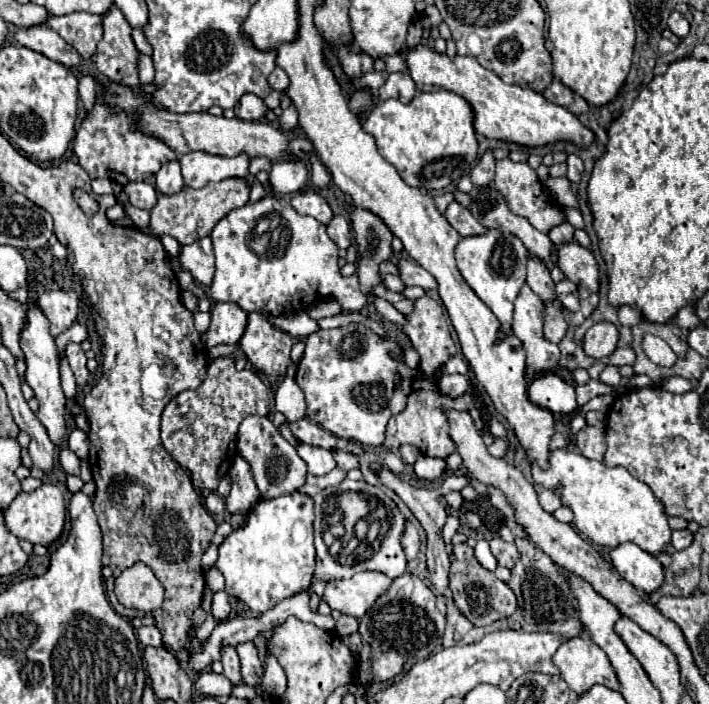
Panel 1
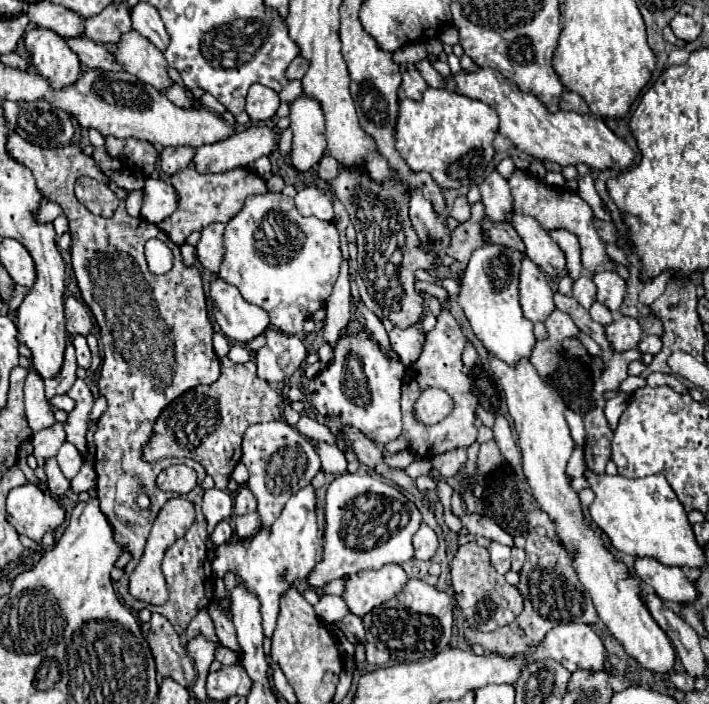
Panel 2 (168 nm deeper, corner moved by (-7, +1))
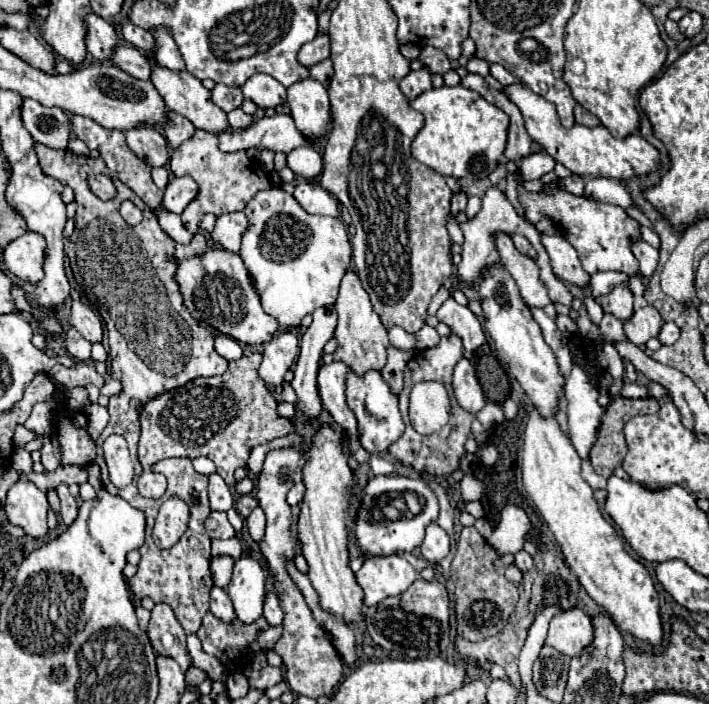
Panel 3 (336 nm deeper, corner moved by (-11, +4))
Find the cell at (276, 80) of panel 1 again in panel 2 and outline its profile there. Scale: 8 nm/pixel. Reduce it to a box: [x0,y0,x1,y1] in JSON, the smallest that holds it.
[286,55,308,81]

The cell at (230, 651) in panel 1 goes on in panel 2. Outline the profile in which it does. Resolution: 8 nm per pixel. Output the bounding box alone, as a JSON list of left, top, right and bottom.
[208,603,240,651]

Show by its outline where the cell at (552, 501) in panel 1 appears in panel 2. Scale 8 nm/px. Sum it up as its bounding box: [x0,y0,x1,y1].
[566,447,586,479]

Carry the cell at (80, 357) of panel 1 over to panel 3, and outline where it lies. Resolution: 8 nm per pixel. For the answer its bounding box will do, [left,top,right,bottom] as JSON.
[64,326,92,362]

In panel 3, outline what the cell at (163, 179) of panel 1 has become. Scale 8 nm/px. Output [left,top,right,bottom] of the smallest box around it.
[164,110,196,148]

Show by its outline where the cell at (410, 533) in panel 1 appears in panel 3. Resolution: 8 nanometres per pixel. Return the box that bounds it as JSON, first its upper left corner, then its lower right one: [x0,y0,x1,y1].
[420,524,450,564]

